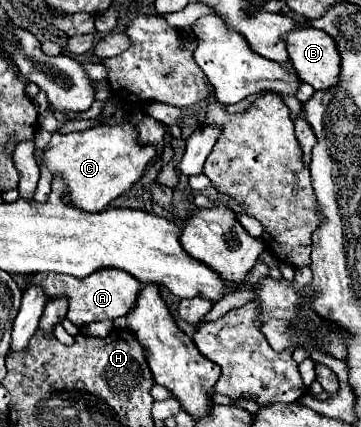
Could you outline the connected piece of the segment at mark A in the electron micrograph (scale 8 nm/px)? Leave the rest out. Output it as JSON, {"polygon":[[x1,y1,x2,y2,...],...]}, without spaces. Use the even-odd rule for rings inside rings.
{"polygon":[[99,269,85,279,55,275,55,273,41,273,41,275,37,273,37,275,29,277,29,285,43,287,47,299,67,297,69,299,67,319,79,329,87,327,89,323,95,323,95,321,117,319,117,317,127,315,139,295,139,289,141,289,141,283,137,279,133,279,129,273,123,273,121,269]]}

